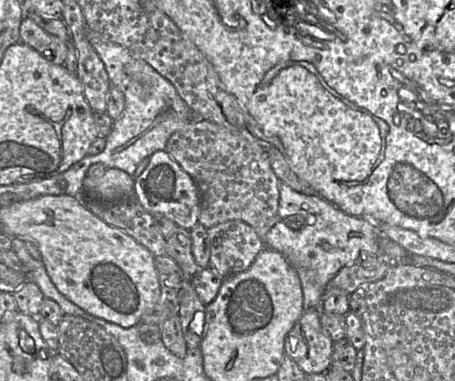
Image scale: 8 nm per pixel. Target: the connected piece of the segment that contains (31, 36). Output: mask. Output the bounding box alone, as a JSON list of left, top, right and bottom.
[20,16,68,65]

